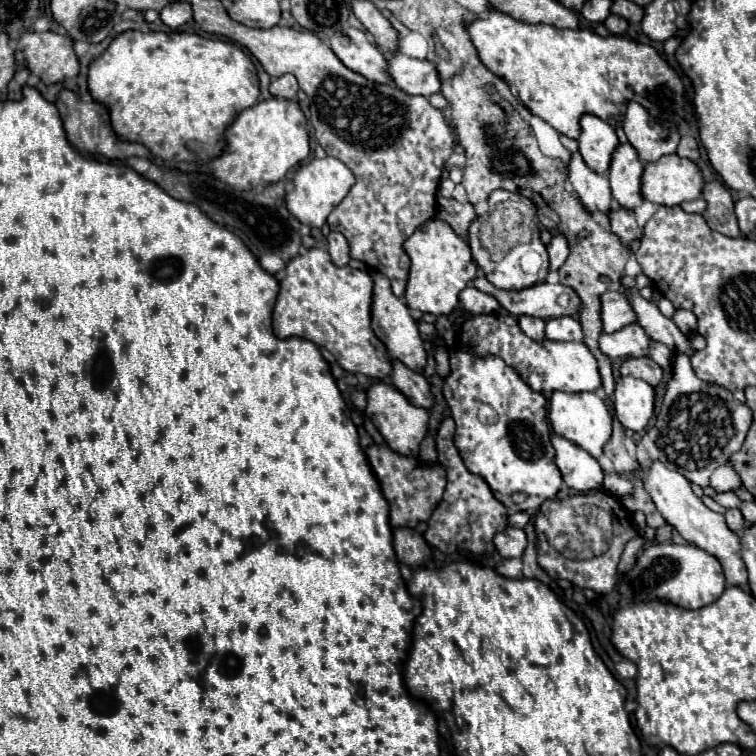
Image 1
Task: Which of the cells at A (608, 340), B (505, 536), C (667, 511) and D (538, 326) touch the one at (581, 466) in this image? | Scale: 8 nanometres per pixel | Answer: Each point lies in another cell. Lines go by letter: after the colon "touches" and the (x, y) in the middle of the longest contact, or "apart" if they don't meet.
A: apart
B: apart
C: apart
D: apart

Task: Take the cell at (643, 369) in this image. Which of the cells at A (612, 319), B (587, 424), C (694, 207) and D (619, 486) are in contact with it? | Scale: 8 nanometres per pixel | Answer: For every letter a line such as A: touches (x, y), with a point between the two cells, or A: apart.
A: apart
B: apart
C: apart
D: apart

